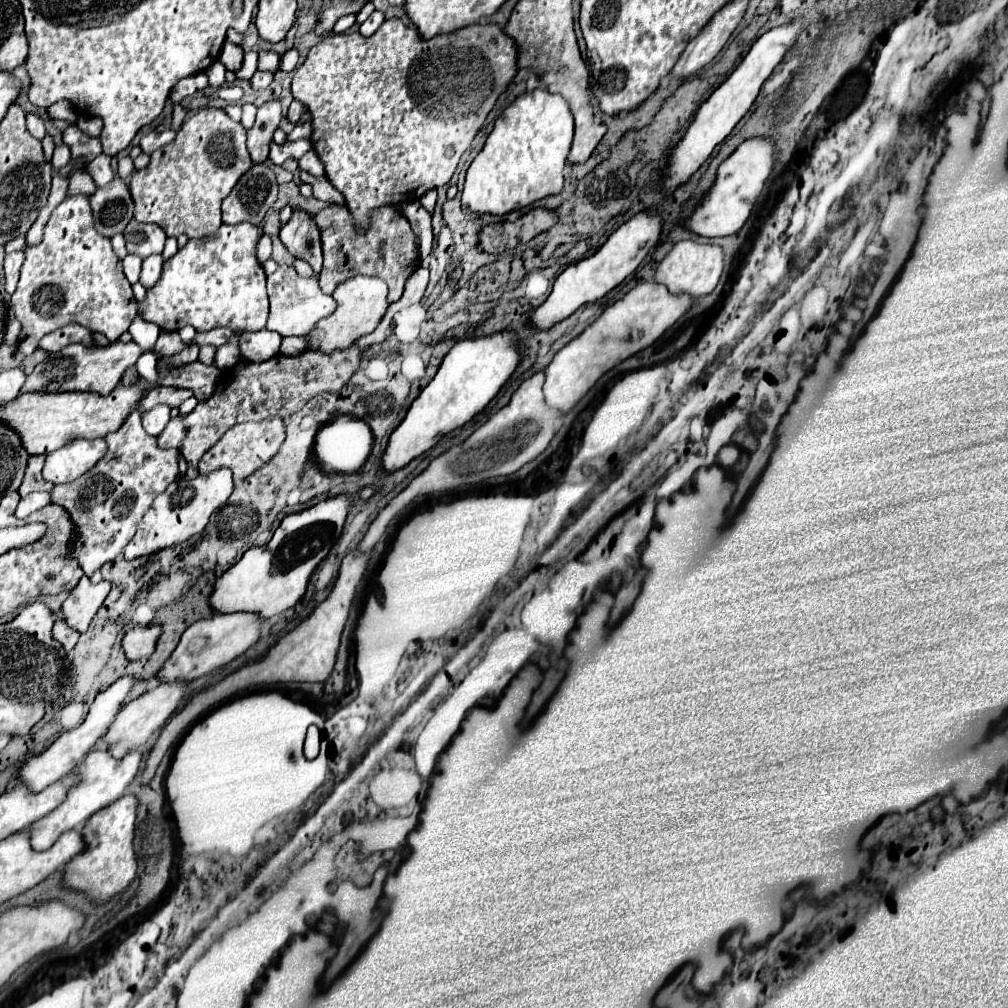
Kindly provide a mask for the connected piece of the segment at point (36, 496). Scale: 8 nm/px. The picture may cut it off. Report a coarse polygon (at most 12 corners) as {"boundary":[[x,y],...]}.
{"boundary":[[33,493],[19,501],[15,517],[25,519],[51,503],[49,493]]}

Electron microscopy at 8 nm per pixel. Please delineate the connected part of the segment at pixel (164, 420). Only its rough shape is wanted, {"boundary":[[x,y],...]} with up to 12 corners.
{"boundary":[[171,407],[143,413],[143,429],[157,437],[167,427]]}

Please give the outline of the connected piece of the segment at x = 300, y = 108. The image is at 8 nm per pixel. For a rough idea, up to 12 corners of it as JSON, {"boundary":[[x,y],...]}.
{"boundary":[[297,99],[289,107],[287,119],[297,123],[305,113],[305,107]]}

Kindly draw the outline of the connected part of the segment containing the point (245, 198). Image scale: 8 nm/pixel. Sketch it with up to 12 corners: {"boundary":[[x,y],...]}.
{"boundary":[[253,167],[223,199],[223,223],[259,225],[275,199],[275,173]]}

